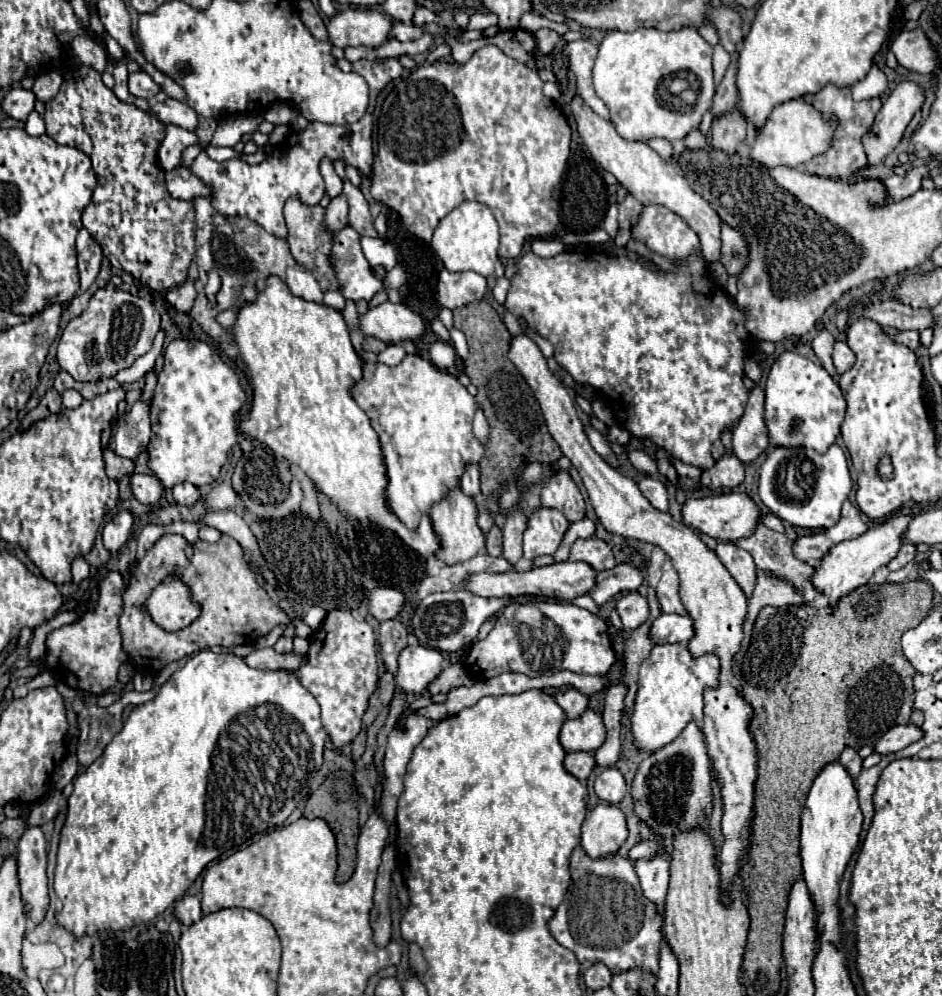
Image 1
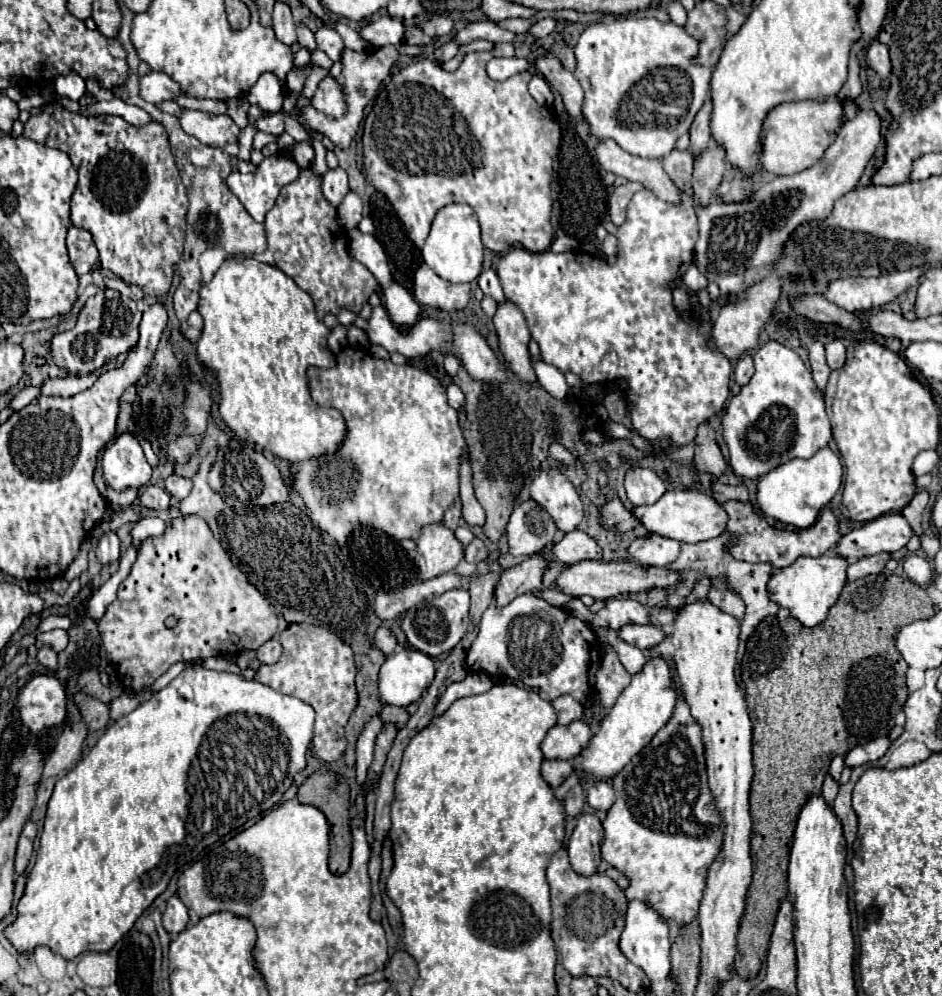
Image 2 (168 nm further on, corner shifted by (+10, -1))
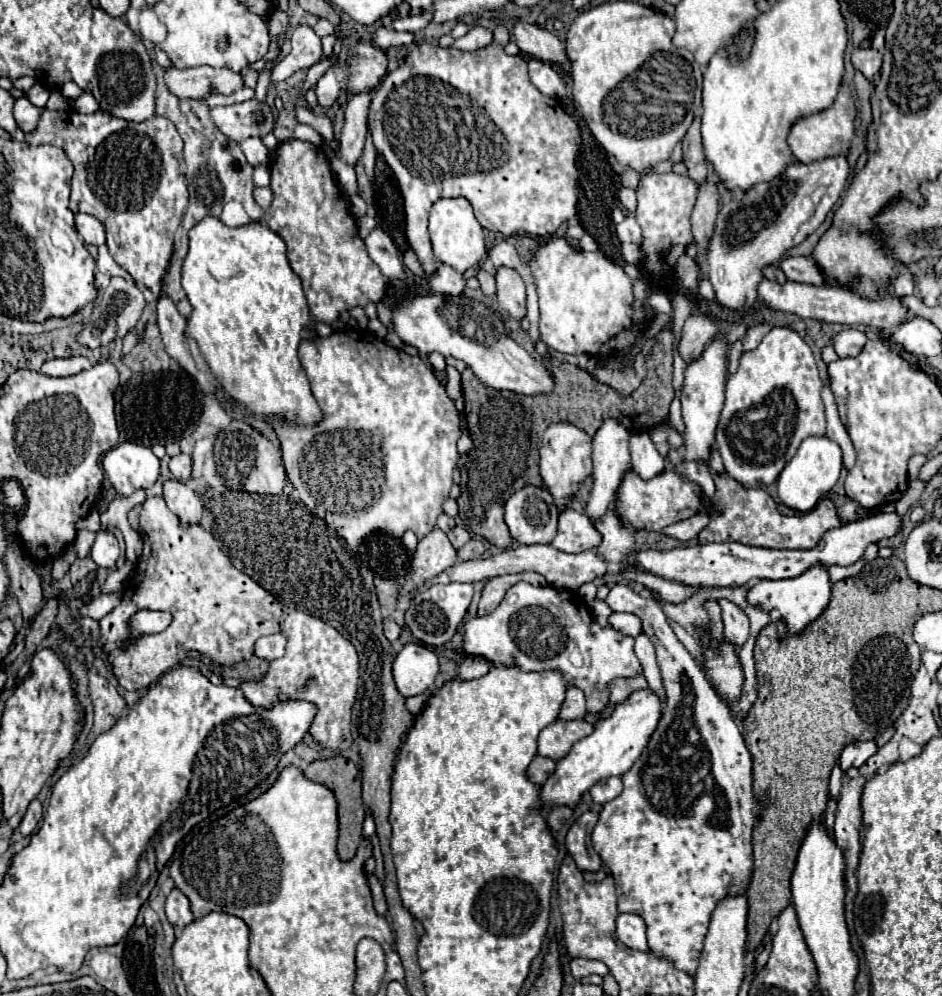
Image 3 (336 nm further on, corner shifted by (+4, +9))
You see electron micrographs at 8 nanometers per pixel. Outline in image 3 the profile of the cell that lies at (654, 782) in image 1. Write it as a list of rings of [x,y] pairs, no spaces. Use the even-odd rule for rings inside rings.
[[[625,584],[611,586],[605,602],[613,612],[631,612],[641,620],[643,632],[657,648],[667,704],[641,758],[621,776],[623,792],[615,800],[603,804],[599,822],[591,832],[591,846],[611,870],[617,886],[619,912],[639,914],[645,920],[649,952],[657,958],[671,960],[677,970],[695,976],[715,906],[727,896],[745,894],[751,882],[751,834],[763,810],[763,804],[753,792],[751,754],[737,724],[731,720],[727,704],[717,696],[699,664],[677,640],[659,602],[639,596]]]

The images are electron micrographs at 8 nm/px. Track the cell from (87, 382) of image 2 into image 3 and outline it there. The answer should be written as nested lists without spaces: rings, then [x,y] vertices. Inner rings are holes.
[[[69,356],[69,358],[51,358],[51,360],[45,360],[43,366],[41,366],[41,372],[45,376],[73,376],[73,374],[79,374],[81,370],[87,370],[91,368],[91,362],[83,356]]]

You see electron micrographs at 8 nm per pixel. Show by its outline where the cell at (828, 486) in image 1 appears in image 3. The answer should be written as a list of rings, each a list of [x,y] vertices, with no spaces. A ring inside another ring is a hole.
[[[811,436],[805,438],[793,456],[793,460],[785,466],[777,480],[779,498],[785,506],[797,510],[797,512],[809,512],[815,508],[815,504],[837,484],[841,474],[841,448],[837,442],[833,442],[827,436]]]

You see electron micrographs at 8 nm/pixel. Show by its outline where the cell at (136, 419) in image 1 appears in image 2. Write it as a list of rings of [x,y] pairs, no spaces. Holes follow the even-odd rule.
[[[123,432],[105,448],[101,466],[107,484],[115,490],[141,488],[151,478],[151,466],[131,432]]]

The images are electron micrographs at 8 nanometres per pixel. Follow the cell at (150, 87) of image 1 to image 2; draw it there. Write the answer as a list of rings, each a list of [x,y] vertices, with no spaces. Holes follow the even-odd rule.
[[[149,72],[139,78],[139,96],[151,104],[161,100],[173,100],[181,94],[177,82],[173,82],[165,72]]]

